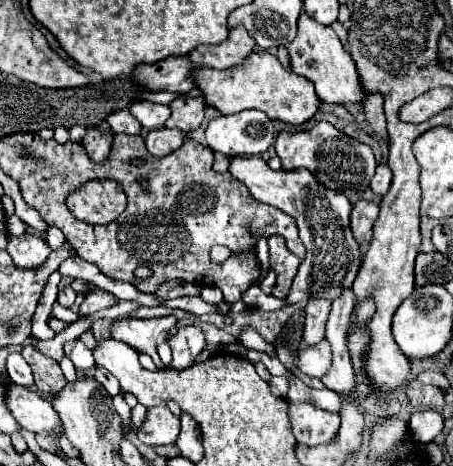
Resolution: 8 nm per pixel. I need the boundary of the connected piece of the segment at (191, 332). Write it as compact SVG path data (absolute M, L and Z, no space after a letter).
M180 327L174 339L170 341L172 347L172 361L166 369L184 371L194 365L194 359L204 351L206 339L200 327Z

